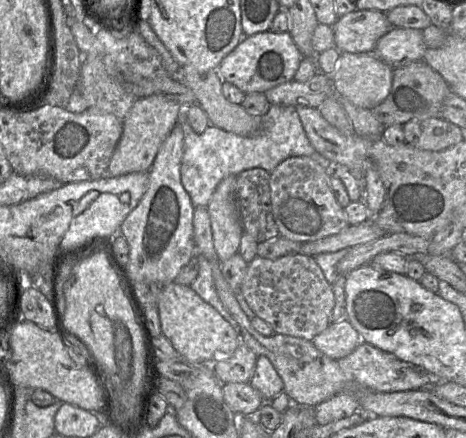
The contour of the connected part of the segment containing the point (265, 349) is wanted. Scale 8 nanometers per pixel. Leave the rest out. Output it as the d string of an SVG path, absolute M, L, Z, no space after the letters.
M207 207L194 208L193 229L196 251L198 254L204 255L210 262L214 287L224 307L240 326L241 342L244 342L257 356L264 355L271 361L284 383L284 392L287 393L293 404L313 408L340 392L354 391L347 390L347 379L337 360L329 358L319 351L311 341L278 333L272 336L264 336L253 328L249 317L239 305L235 292L223 276L222 262L214 248L212 227Z

